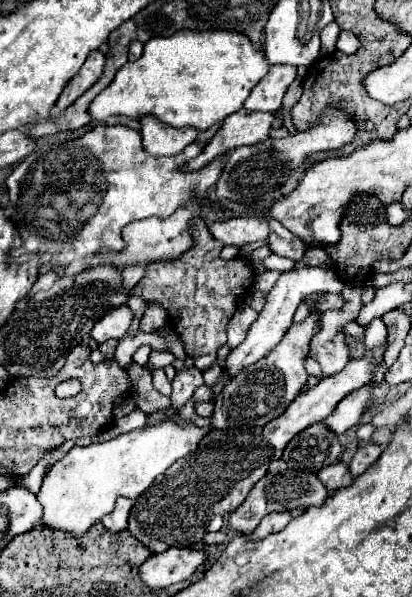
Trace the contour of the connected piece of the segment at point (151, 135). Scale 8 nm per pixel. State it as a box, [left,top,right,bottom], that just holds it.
[141,116,197,156]

